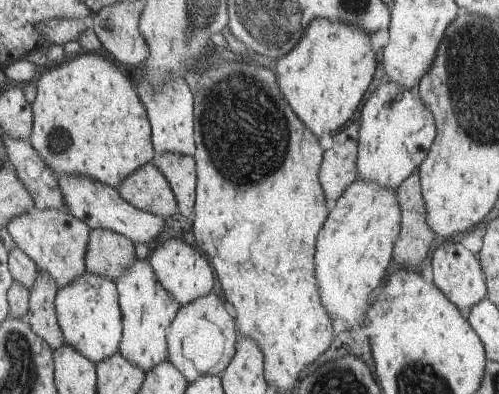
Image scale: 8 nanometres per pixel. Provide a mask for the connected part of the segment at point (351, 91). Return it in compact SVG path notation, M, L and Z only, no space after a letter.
M322 18L314 19L313 23L310 23L309 31L302 37L298 46L285 54L280 62L276 62L278 80L280 80L280 86L287 102L292 105L306 126L316 133L316 136L324 136L324 134L336 132L338 128L346 126L354 118L356 110L360 108L366 92L370 90L376 64L378 64L370 40L372 40L370 33L359 27L359 24Z

